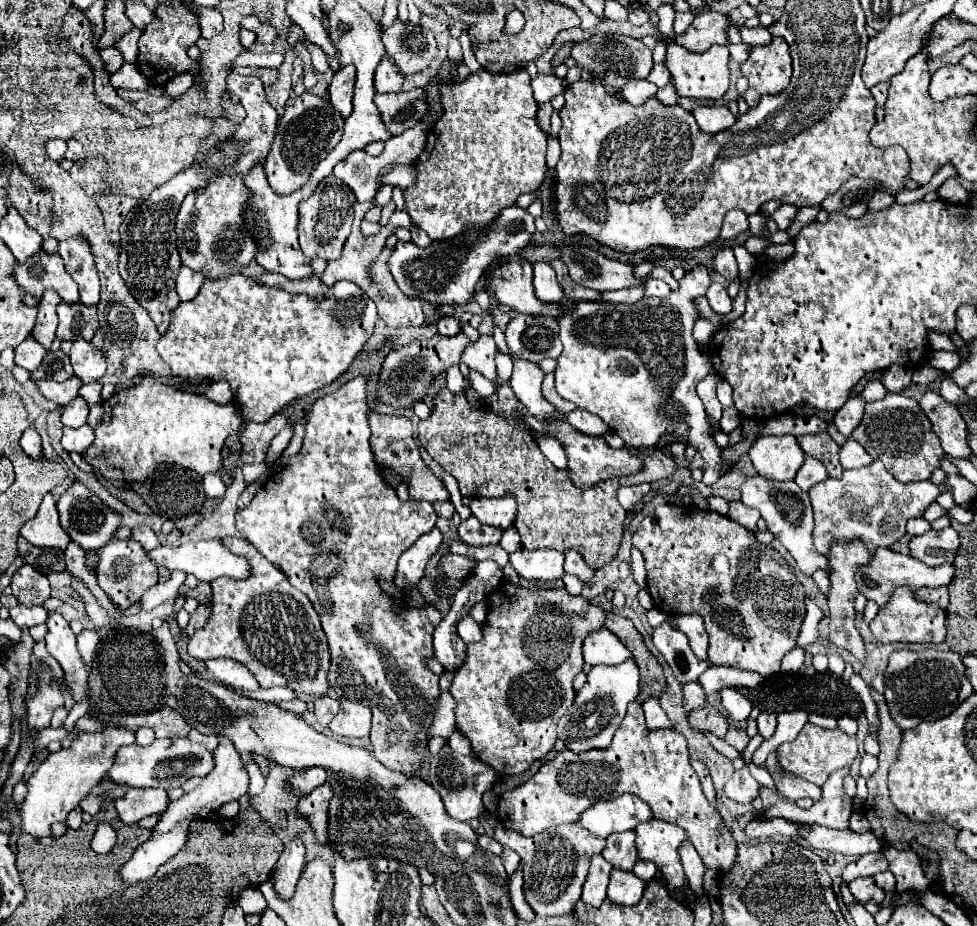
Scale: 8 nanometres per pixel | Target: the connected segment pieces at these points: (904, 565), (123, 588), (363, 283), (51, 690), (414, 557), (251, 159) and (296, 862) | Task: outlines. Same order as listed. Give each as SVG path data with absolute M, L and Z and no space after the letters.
M879 548L879 552L875 552L875 556L869 558L867 564L861 564L855 572L855 580L857 580L857 590L867 598L867 600L873 600L877 602L877 606L885 606L889 596L893 594L893 590L897 586L911 586L913 590L919 590L923 586L947 586L951 582L955 574L955 568L953 564L943 564L943 566L927 566L923 564L921 560L915 560L913 556L905 556L905 554L899 554L891 548Z
M111 540L105 548L97 552L99 566L97 566L97 582L103 592L121 608L129 608L131 604L139 602L145 590L159 582L157 564L147 556L145 548L137 540Z
M373 202L355 204L353 232L351 232L351 236L347 238L347 242L345 242L345 246L343 246L343 254L341 254L341 258L331 260L331 262L327 264L327 270L321 274L321 282L323 282L325 286L333 286L335 282L349 280L349 282L357 284L357 286L359 286L359 288L363 288L363 290L365 290L365 288L369 288L369 286L373 284L373 278L371 278L371 264L373 264L373 260L377 260L377 256L383 252L387 236L391 236L391 234L393 234L393 228L395 228L395 226L413 226L413 222L411 222L411 218L409 218L409 216L403 216L403 212L395 212L395 214L391 216L389 224L387 224L387 226L379 232L379 234L369 236L369 238L363 238L363 236L359 234L359 224L361 224L361 220L363 220L363 214L365 214L371 206L373 206Z
M43 640L33 648L31 666L39 680L39 692L33 700L27 702L27 726L41 730L49 726L53 712L63 706L63 690L59 684L63 670L59 662L47 652Z
M438 529L438 535L423 535L417 538L417 542L405 550L399 558L399 566L397 566L397 576L395 576L395 584L397 586L415 586L425 572L427 562L431 560L431 556L439 550L443 542L443 536Z
M234 71L229 73L226 79L227 92L239 98L239 102L243 104L247 116L239 125L237 130L232 134L231 139L235 143L244 144L243 152L241 152L241 160L237 162L235 170L225 170L221 168L221 172L243 172L247 174L255 164L263 164L263 160L267 158L267 152L271 152L271 140L275 138L275 132L279 128L279 114L275 112L275 108L267 102L265 98L265 90L263 90L263 82L257 76L242 76Z
M299 838L299 840L287 842L277 864L275 864L275 872L271 876L271 882L273 882L279 896L283 896L285 900L289 896L293 896L295 884L297 884L303 868L305 868L305 844L303 844L303 840Z

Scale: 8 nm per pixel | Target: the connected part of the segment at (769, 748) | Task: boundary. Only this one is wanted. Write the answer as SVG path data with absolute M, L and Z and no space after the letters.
M795 710L795 712L781 712L781 714L777 714L777 730L775 730L775 734L773 734L769 740L765 740L765 742L759 746L759 750L755 750L755 754L753 754L753 764L763 766L765 760L767 760L767 756L769 756L771 752L775 752L775 748L777 748L779 744L797 738L797 734L799 734L801 728L805 726L805 722L807 722L807 712L805 712L805 710Z

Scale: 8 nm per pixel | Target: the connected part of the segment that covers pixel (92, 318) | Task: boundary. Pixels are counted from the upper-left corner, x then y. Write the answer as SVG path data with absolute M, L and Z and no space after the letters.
M61 302L57 308L57 316L59 316L57 338L61 340L77 340L77 338L91 340L99 328L95 306L87 308L85 304L79 302L75 304Z

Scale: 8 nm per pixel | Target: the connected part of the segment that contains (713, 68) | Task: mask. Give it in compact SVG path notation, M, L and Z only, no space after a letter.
M667 42L667 58L665 66L671 72L671 84L675 84L675 92L679 96L689 96L689 98L709 98L709 100L719 100L729 88L729 50L727 46L715 46L703 54L697 52L687 52L687 48Z

